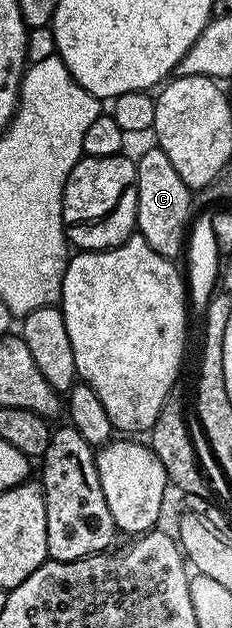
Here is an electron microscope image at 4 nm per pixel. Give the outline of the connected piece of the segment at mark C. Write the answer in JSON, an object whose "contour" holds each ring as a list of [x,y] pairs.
{"contour":[[[159,147],[151,148],[146,150],[141,157],[137,156],[135,158],[136,186],[138,187],[136,229],[139,236],[144,237],[146,243],[150,243],[150,247],[154,247],[154,251],[158,251],[158,255],[169,259],[176,259],[176,256],[179,253],[181,256],[186,249],[186,234],[189,232],[190,218],[193,216],[192,197],[194,197],[194,193],[193,190],[188,188],[186,183],[182,183],[182,178],[178,175],[178,171],[174,171],[174,166],[170,164],[170,159],[166,159],[164,152]]]}

